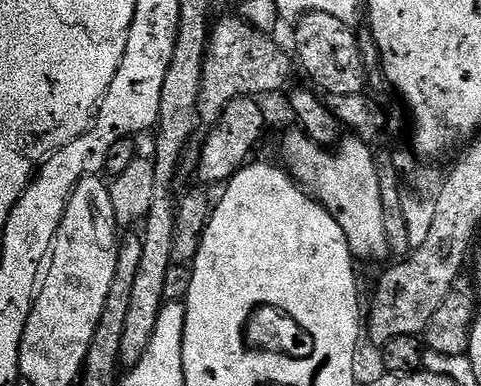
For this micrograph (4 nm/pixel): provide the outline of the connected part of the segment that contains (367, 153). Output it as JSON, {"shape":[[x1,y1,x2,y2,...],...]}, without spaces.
{"shape":[[293,129,284,139,283,166,300,188,321,203,342,225,348,244,357,260,373,255,389,258,386,225,382,213,382,189,378,189,378,169,373,148,355,137,341,138,335,149,320,147,309,135]]}

